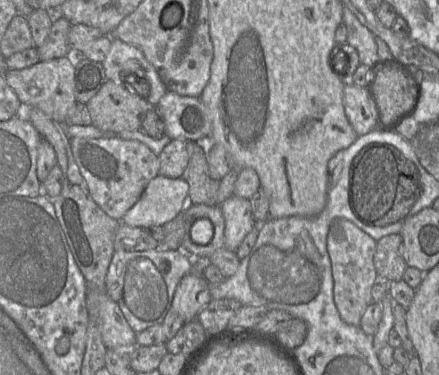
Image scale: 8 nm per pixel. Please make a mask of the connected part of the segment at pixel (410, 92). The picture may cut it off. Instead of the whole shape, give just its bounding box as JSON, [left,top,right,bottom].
[372,68,415,127]

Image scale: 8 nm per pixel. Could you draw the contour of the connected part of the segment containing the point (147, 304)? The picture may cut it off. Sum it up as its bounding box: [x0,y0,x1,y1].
[105,250,194,333]

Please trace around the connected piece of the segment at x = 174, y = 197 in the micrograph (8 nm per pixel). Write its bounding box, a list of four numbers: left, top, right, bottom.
[121,175,189,229]

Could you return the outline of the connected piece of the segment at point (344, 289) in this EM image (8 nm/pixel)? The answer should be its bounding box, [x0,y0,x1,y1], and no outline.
[327,217,379,326]

